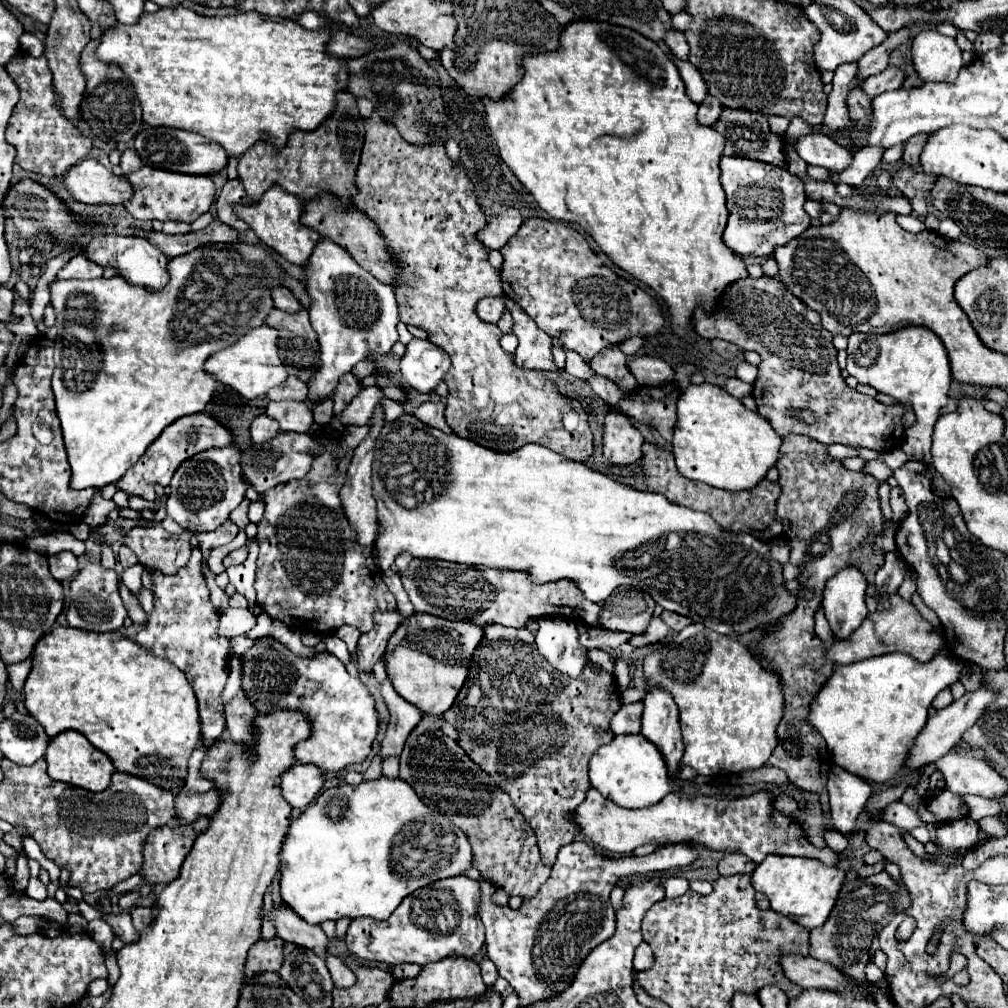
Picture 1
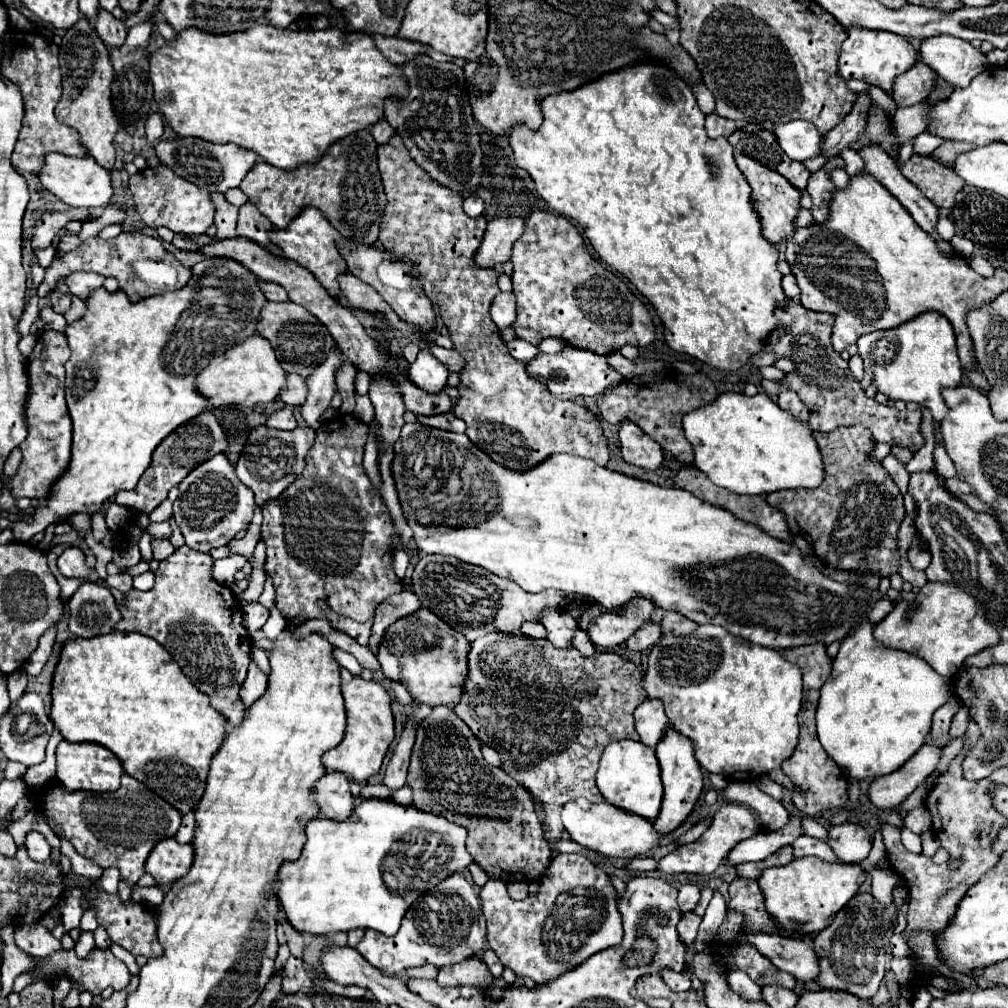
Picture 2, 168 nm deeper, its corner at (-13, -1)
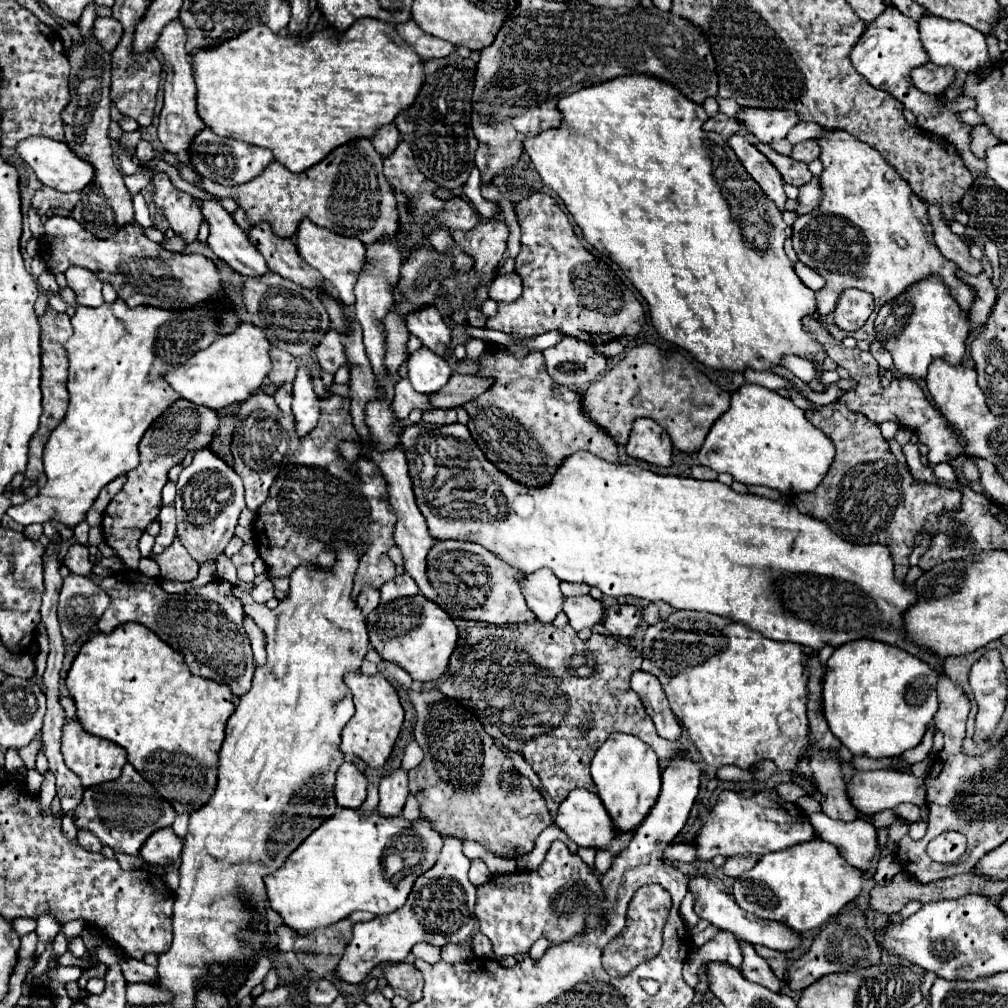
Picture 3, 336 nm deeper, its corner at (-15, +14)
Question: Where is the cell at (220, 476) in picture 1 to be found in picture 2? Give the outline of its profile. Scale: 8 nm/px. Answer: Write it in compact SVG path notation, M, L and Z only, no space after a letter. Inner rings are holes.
M214 455L206 463L200 463L180 483L180 495L174 501L174 519L180 527L186 545L194 551L210 553L216 547L226 545L238 531L248 529L254 513L254 495L234 475L234 465L226 455Z

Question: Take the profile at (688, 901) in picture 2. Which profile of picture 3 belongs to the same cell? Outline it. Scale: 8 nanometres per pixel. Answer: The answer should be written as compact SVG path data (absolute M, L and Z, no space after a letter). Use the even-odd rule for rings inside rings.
M688 892L686 898L682 900L680 914L682 914L682 920L684 920L690 928L698 922L698 916L696 916L696 912L694 912L694 904L696 904L696 892Z

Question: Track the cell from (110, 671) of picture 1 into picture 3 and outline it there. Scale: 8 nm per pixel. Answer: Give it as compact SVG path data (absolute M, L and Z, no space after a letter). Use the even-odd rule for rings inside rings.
M122 624L108 634L92 632L76 654L66 688L76 704L76 720L94 736L108 738L126 748L128 762L148 780L174 810L194 812L202 808L216 788L218 750L224 740L226 720L234 712L234 694L226 684L190 674L184 656L164 644L150 628L142 624Z

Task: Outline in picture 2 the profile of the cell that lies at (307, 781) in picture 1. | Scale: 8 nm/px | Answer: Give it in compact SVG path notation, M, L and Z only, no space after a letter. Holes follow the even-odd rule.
M326 773L314 789L314 799L320 805L320 817L346 821L354 813L350 783L344 773Z

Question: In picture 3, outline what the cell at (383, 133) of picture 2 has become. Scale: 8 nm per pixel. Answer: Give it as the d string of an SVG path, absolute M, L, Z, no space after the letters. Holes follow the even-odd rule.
M396 124L380 126L374 134L374 140L372 140L372 144L380 152L380 156L388 156L398 146L398 142L400 142L400 132L398 132Z

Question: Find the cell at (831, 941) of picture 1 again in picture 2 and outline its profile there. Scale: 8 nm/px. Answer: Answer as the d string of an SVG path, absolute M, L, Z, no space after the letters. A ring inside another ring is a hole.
M858 893L850 899L844 909L838 911L832 925L820 931L814 937L814 951L818 955L820 973L814 979L822 989L842 989L856 997L870 999L876 995L876 989L884 977L886 949L884 937L886 931L892 931L892 917L896 915L896 907L890 905L882 909L880 903L870 893Z

